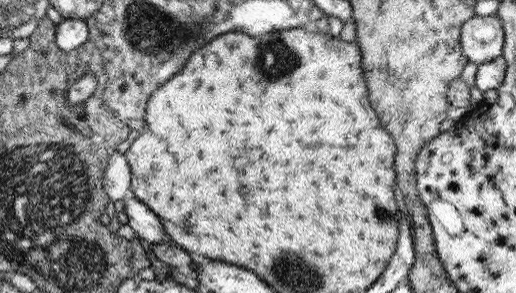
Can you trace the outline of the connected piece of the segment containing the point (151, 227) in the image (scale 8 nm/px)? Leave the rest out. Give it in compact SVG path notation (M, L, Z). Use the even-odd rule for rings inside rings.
M127 194L123 199L124 211L128 216L128 224L136 232L137 238L147 240L149 244L167 244L168 236L159 222L159 218L137 197Z

